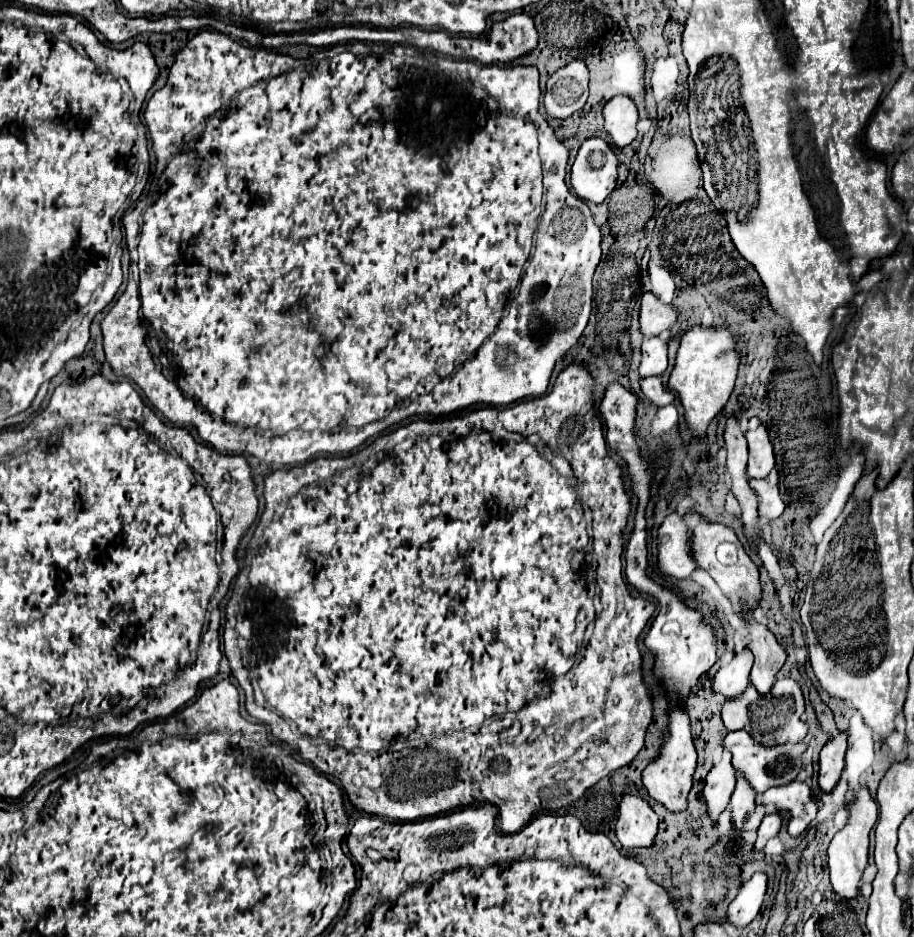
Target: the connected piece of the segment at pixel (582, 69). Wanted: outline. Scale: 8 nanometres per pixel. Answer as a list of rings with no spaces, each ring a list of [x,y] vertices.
[[[582,60],[554,72],[546,84],[544,108],[552,118],[568,118],[582,110],[588,98],[588,68]]]

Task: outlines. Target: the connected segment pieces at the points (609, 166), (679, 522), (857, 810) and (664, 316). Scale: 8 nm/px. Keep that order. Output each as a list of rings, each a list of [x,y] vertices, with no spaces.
[[[598,136],[588,138],[574,160],[572,166],[572,188],[586,200],[600,204],[616,188],[618,180],[618,158],[608,142]]]
[[[672,512],[666,516],[658,530],[658,566],[664,574],[674,578],[688,578],[696,568],[696,560],[692,556],[690,528],[684,522],[682,514]]]
[[[860,788],[858,798],[850,804],[850,820],[844,830],[840,830],[828,848],[828,866],[830,866],[830,882],[838,898],[856,900],[860,896],[862,874],[868,866],[868,846],[870,846],[870,830],[878,820],[878,806],[872,800],[868,788]]]
[[[652,292],[642,296],[642,310],[640,310],[640,330],[644,336],[658,336],[672,328],[678,320],[678,310],[672,304],[662,304]]]

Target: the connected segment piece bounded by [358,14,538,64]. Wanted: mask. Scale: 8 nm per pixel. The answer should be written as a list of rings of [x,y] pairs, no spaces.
[[[512,14],[508,20],[498,22],[492,26],[486,36],[466,38],[466,36],[452,36],[442,30],[420,30],[420,28],[396,28],[396,30],[382,30],[382,28],[366,28],[358,26],[358,40],[370,40],[370,42],[410,42],[418,48],[432,48],[436,52],[442,52],[452,58],[464,58],[464,60],[476,60],[482,64],[508,64],[520,56],[530,54],[538,46],[538,30],[534,26],[534,18],[528,14]]]

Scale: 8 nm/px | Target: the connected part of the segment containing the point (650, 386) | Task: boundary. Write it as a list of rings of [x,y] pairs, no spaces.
[[[650,376],[650,378],[642,378],[642,392],[644,396],[656,404],[656,406],[668,406],[674,402],[674,392],[668,390],[662,382],[662,376]]]

